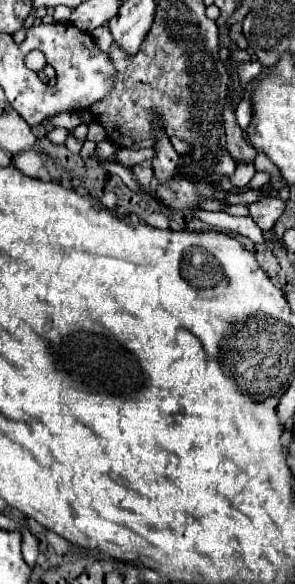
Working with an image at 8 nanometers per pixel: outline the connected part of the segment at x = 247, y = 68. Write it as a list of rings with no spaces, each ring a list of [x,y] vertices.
[[[258,61],[242,63],[242,65],[238,67],[238,77],[240,77],[240,81],[242,81],[242,87],[244,87],[244,85],[246,85],[250,79],[258,77],[258,75],[260,75],[260,69],[262,69],[262,65],[260,65]]]

